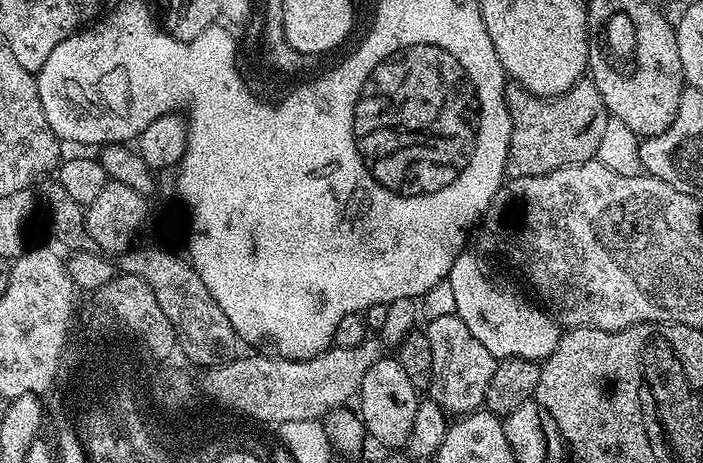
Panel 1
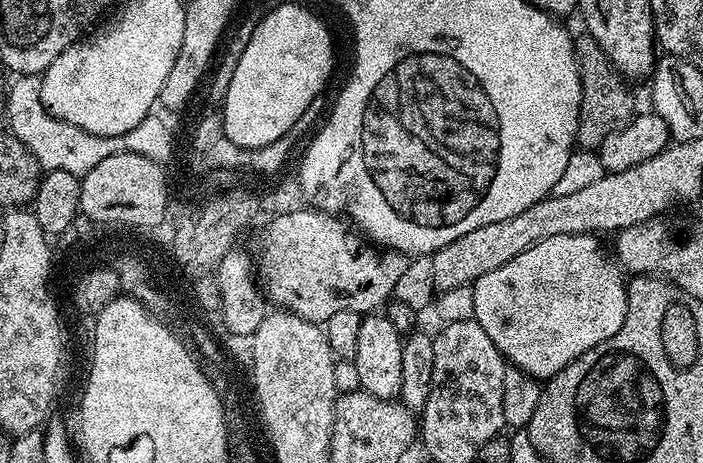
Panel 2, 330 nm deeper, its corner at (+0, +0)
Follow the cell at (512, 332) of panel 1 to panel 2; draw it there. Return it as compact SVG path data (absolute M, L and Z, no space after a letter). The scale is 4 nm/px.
M586 232L558 234L554 238L546 238L534 246L522 250L522 254L510 258L510 262L506 262L506 266L498 266L498 270L490 270L490 274L482 274L482 278L478 278L475 284L471 285L474 294L474 319L478 322L478 326L482 326L482 330L486 330L490 342L494 342L494 346L498 346L498 350L511 367L520 368L525 374L539 382L547 382L566 366L570 366L570 362L574 362L582 354L586 354L586 350L598 346L600 340L614 338L614 334L618 334L618 330L622 330L622 322L626 322L626 306L628 305L626 276L619 263L614 259L613 253L609 249L607 252L600 245L600 240L599 235Z

